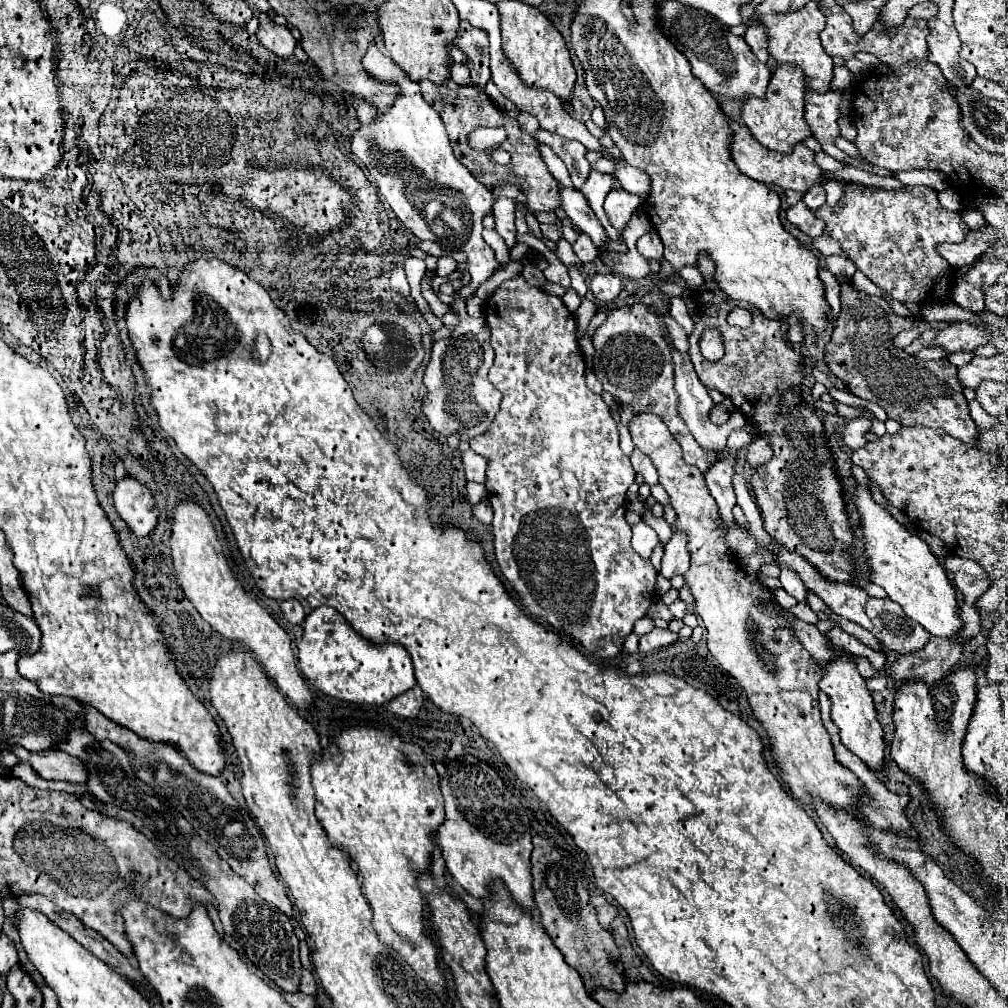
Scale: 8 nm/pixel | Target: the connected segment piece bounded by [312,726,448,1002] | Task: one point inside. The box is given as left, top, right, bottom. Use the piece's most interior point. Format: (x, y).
(378, 797)

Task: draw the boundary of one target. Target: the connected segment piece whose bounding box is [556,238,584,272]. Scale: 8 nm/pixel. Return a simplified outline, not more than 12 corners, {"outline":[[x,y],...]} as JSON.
{"outline":[[564,238],[556,246],[556,256],[568,270],[578,268],[584,272],[584,264],[574,258],[574,250]]}

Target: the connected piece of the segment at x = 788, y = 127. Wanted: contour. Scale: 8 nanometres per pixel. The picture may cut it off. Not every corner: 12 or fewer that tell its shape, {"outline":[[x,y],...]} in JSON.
{"outline":[[780,64],[766,98],[742,104],[768,150],[790,154],[812,130],[802,70]]}

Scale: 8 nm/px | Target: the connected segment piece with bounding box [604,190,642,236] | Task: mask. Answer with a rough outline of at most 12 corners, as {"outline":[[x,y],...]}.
{"outline":[[626,190],[606,196],[604,212],[622,236],[640,198]]}

